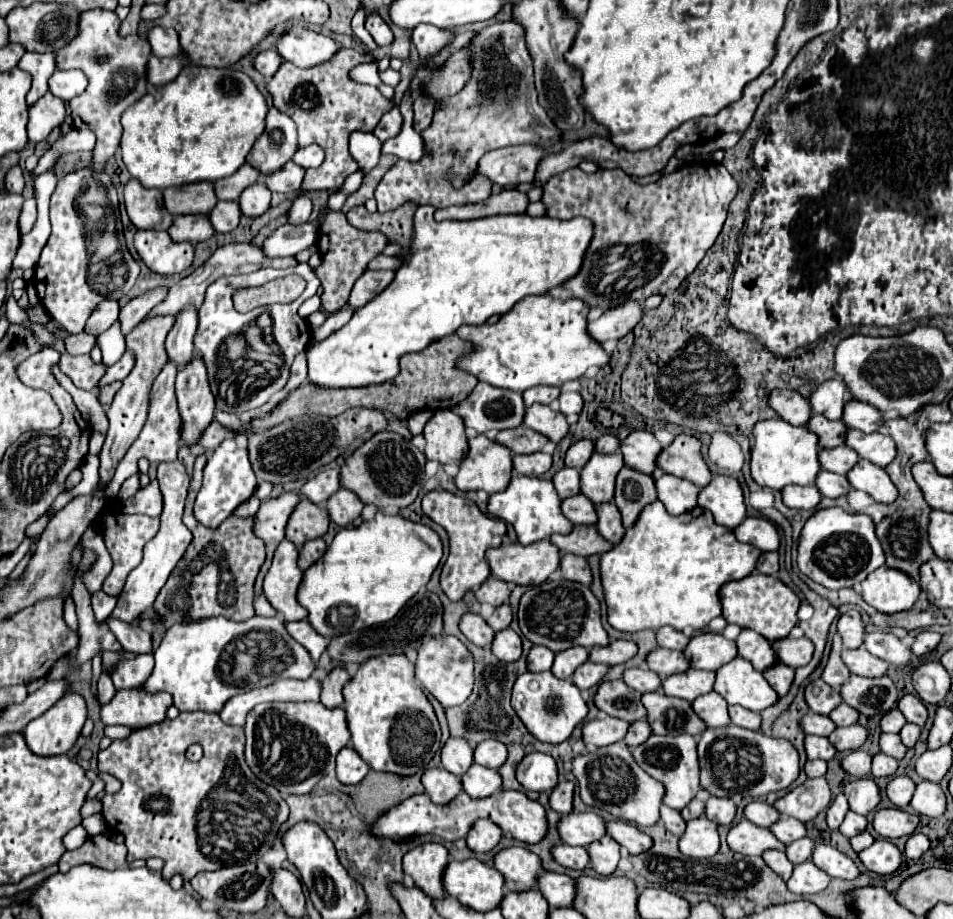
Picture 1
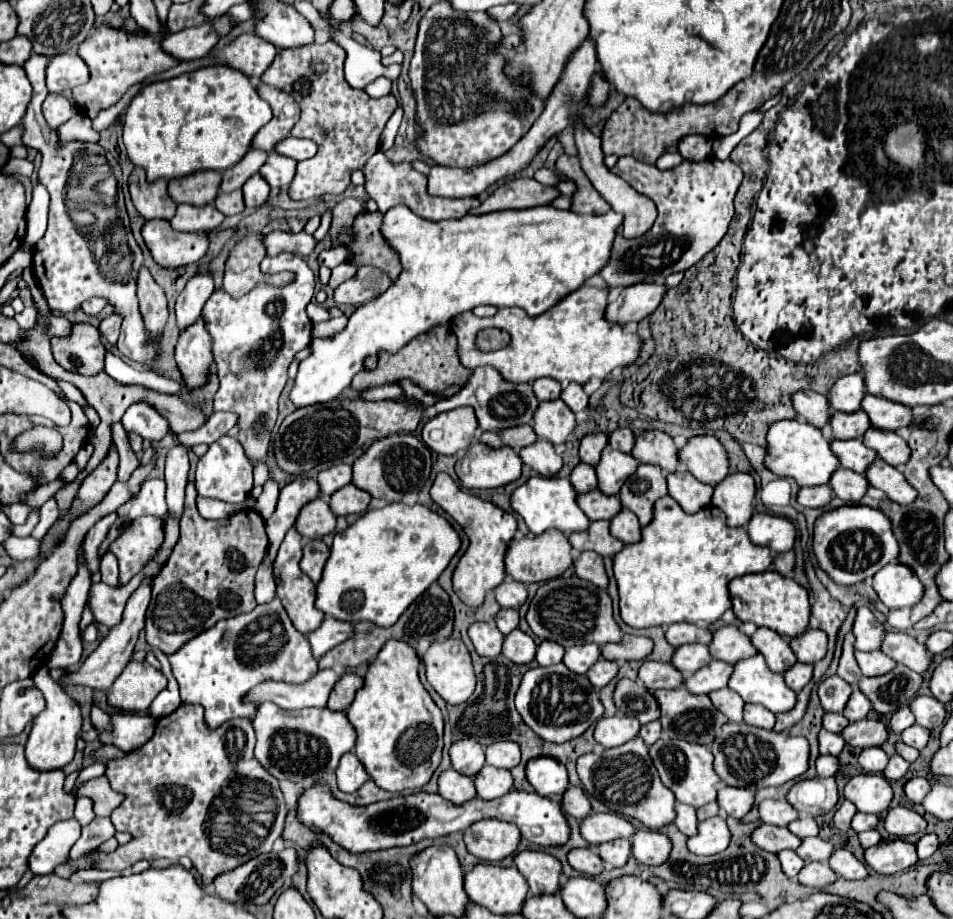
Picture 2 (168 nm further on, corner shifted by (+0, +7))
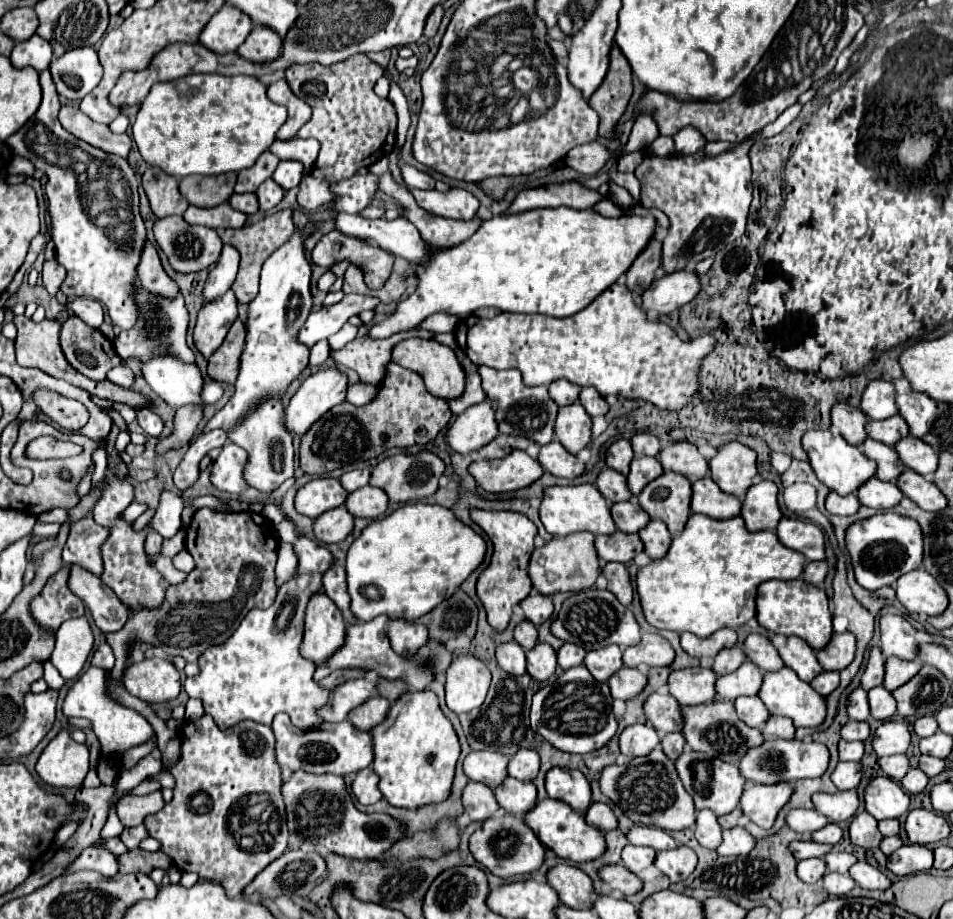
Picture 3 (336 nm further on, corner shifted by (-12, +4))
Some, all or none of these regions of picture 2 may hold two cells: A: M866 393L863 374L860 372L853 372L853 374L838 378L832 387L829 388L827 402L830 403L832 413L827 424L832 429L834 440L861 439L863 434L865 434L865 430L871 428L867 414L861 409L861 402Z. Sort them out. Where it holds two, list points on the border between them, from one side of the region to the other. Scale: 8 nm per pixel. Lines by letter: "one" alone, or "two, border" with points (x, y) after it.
A: two, border (860, 409), (850, 412), (837, 410), (832, 412)

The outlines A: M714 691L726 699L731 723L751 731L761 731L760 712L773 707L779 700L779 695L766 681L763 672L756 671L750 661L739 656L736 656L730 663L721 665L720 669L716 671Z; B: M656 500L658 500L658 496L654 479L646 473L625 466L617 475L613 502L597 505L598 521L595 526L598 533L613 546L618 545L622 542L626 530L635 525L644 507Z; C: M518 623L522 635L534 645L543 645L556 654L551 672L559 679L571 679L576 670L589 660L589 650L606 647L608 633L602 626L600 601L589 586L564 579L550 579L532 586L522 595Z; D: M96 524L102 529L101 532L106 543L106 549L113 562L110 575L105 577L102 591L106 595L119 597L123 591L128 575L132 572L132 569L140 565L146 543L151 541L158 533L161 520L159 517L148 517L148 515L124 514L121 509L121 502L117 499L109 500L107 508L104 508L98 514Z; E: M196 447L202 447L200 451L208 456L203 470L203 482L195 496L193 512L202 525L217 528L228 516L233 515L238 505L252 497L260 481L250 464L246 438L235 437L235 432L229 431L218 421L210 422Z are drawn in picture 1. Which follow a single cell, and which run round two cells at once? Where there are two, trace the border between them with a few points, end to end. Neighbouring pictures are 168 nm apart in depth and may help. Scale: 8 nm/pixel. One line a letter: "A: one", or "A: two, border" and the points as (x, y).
A: two, border (729, 706), (739, 705), (759, 712)
B: two, border (612, 503), (618, 509), (621, 523), (625, 530)
C: two, border (589, 649), (577, 645), (566, 648), (556, 654)
D: one
E: two, border (234, 436), (227, 436), (208, 455)

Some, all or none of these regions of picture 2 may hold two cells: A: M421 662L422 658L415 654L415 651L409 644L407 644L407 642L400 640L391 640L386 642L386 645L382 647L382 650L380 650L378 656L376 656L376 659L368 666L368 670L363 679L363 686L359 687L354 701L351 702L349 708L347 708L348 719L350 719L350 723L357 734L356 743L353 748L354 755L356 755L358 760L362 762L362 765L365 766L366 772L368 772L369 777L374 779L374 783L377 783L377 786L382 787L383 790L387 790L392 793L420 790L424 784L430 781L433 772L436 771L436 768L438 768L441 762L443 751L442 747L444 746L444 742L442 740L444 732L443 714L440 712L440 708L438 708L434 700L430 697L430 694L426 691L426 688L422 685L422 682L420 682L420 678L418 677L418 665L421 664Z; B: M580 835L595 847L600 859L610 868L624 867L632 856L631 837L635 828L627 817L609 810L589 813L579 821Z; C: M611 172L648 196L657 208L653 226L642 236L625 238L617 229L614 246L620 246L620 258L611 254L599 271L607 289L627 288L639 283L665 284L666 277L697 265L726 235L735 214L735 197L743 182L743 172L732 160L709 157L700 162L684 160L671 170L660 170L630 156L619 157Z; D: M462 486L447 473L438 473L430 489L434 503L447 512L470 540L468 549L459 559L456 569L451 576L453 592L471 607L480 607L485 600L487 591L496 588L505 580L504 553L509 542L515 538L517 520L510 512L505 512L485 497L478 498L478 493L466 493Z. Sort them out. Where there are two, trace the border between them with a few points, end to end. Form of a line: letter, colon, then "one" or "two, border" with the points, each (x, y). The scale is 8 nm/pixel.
A: one
B: two, border (628, 840), (624, 837), (615, 837), (594, 846)
C: one
D: one

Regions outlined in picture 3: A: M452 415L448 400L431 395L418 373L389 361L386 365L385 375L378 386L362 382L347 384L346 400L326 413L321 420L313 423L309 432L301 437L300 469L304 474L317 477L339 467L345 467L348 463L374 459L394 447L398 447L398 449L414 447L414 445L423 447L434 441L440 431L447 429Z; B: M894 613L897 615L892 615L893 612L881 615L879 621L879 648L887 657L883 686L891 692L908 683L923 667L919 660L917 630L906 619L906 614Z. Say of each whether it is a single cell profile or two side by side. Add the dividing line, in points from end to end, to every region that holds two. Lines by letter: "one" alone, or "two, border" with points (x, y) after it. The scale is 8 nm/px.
A: two, border (377, 386), (375, 395), (364, 404), (357, 405), (345, 400)
B: two, border (887, 657), (893, 655), (908, 660), (918, 660)

